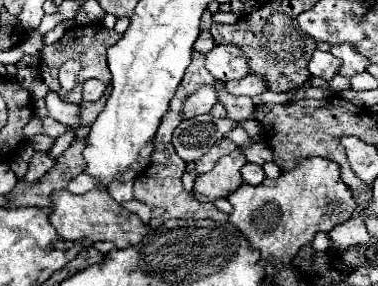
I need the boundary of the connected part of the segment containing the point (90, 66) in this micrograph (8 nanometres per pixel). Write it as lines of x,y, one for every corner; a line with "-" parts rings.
92,22
92,24
86,24
86,26
72,26
66,34
58,42
54,42
54,44
50,44
50,46
46,46
42,50
42,56
40,56
40,76
48,84
48,88
54,90
54,92
60,92
58,70
68,60
78,60
82,64
82,70
76,77
75,86
78,82
84,82
88,78
98,78
100,82
108,84
110,82
110,74
108,74
108,66
106,66
106,48
116,44
116,40
120,40
120,34
114,32
114,30
106,30
106,26
102,22

